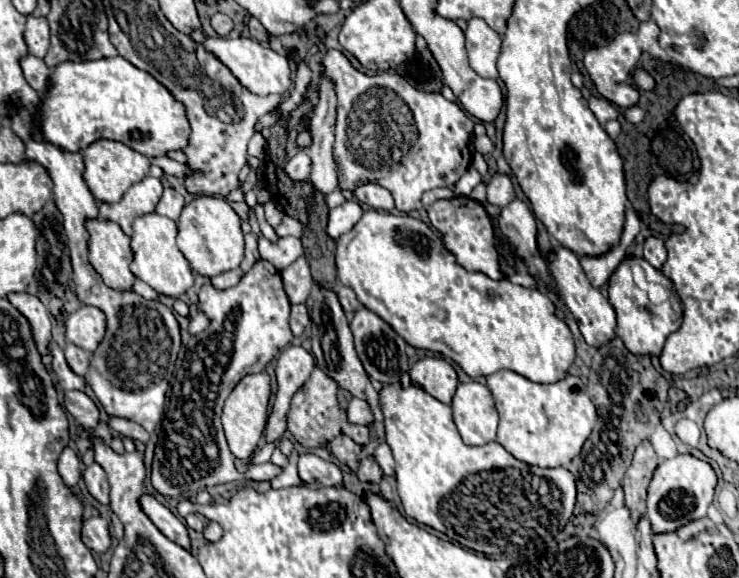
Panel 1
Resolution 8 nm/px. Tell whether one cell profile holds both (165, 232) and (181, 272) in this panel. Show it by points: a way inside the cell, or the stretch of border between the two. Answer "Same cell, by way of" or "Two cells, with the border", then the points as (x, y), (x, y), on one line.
Same cell, by way of (170, 243)

